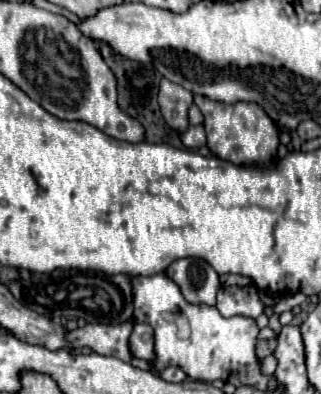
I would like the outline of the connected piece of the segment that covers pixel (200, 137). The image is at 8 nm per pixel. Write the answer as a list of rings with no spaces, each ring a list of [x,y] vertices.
[[[199,124],[199,126],[189,126],[187,128],[187,132],[185,134],[181,134],[181,140],[183,140],[183,144],[187,146],[187,148],[191,148],[191,150],[197,150],[197,148],[201,148],[201,146],[205,146],[205,128]]]

